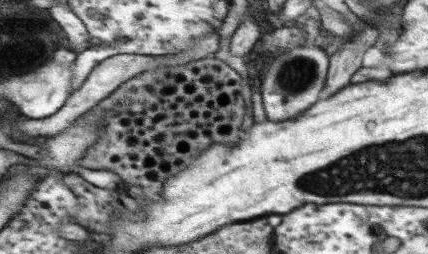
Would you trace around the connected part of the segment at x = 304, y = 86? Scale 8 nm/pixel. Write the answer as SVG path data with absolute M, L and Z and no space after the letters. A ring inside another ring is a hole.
M308 34L306 43L299 48L286 50L275 56L273 63L263 79L262 94L267 117L271 120L289 120L311 108L320 99L324 87L330 58L325 53L324 45L318 39Z

